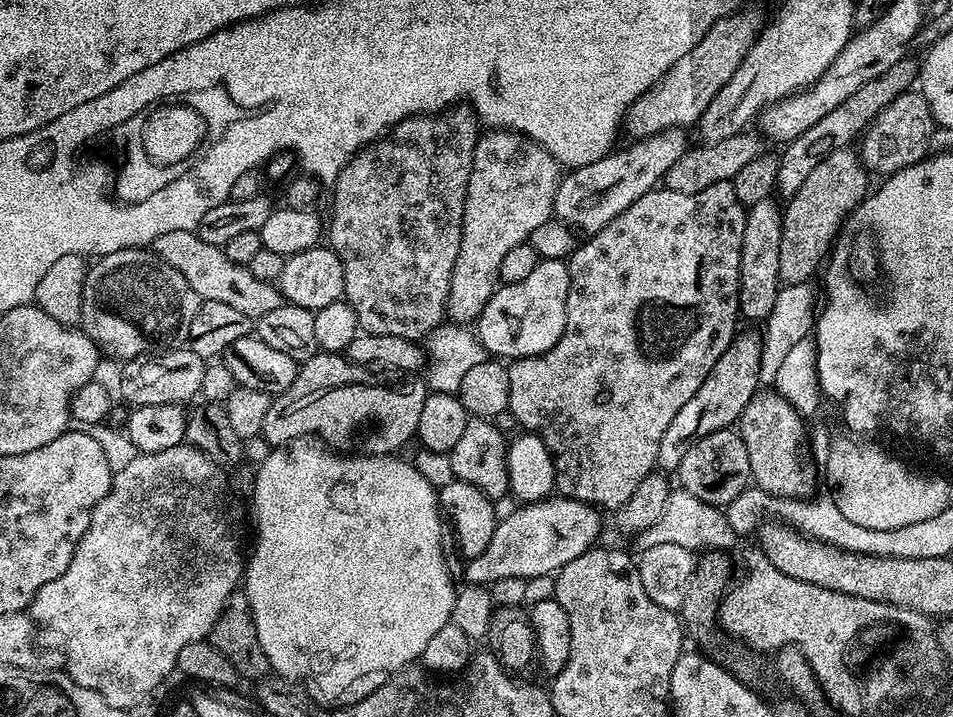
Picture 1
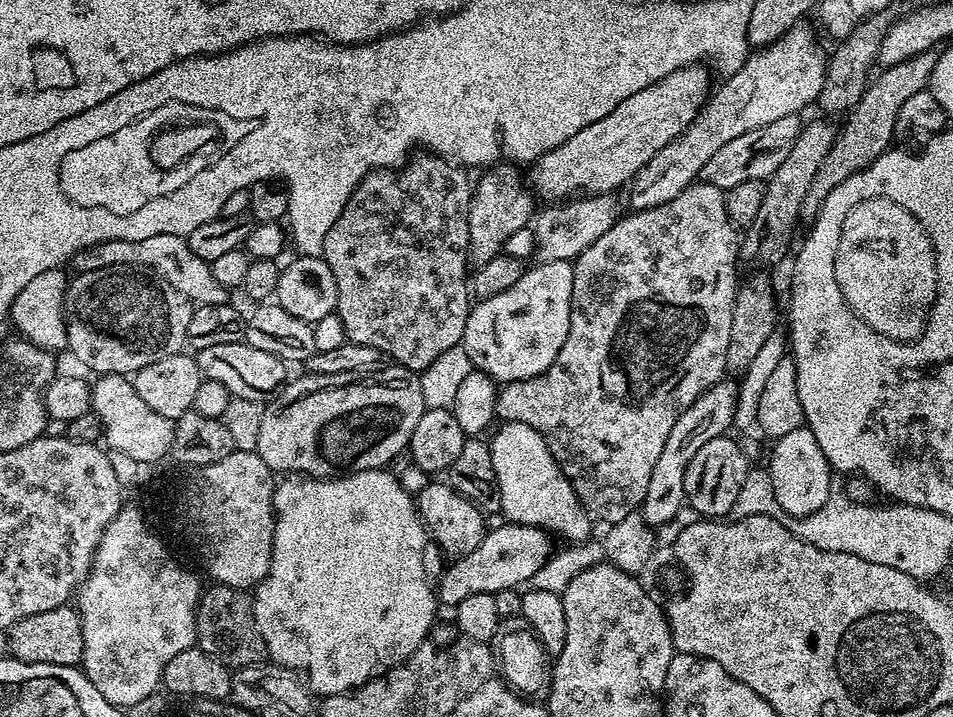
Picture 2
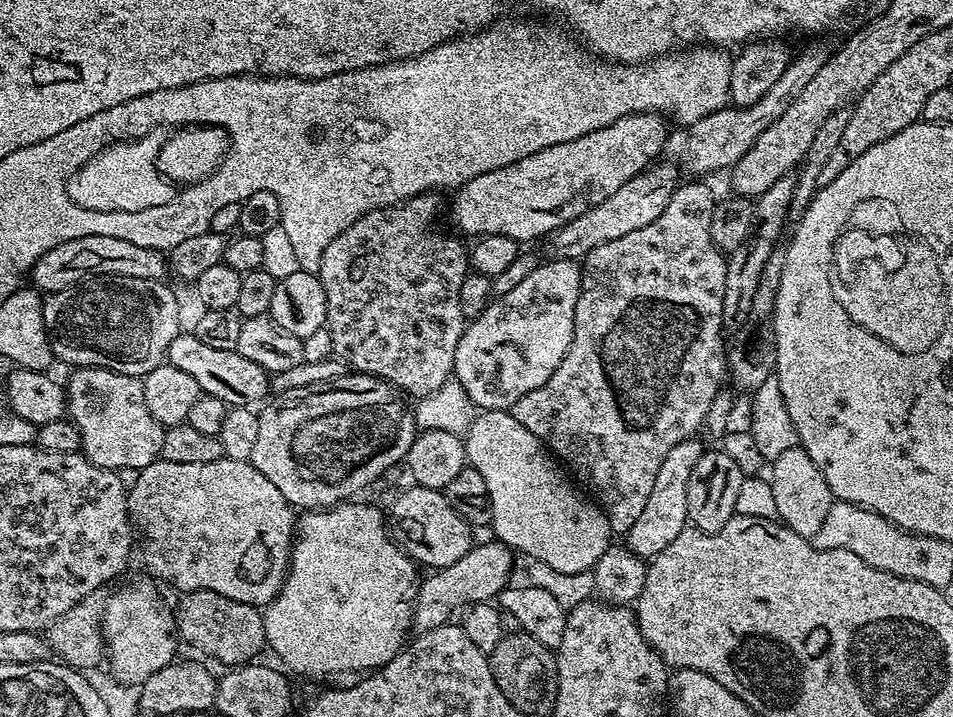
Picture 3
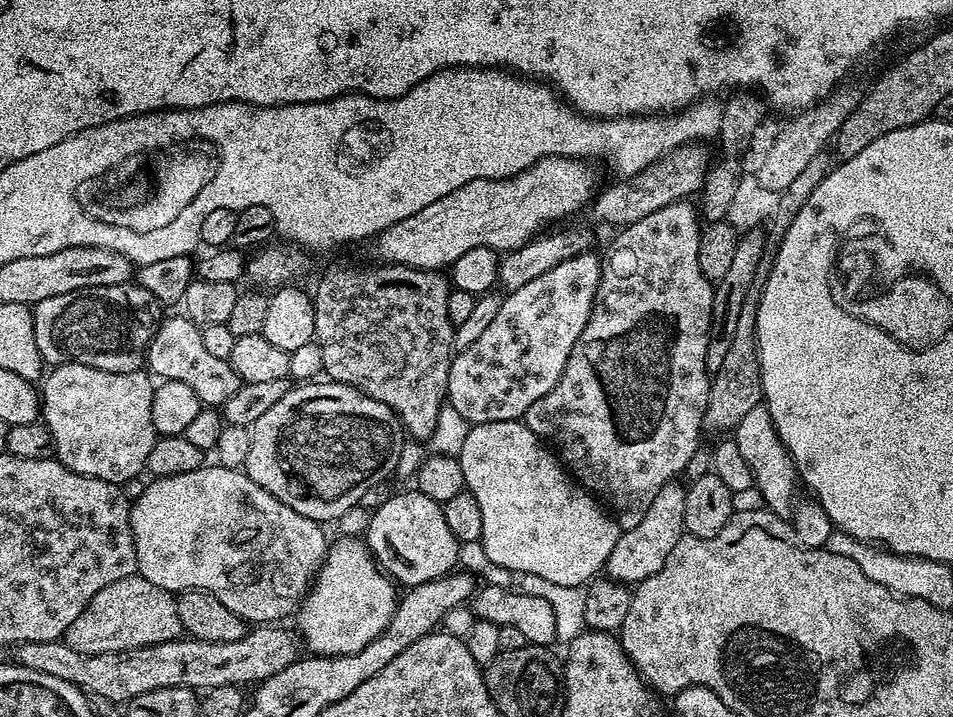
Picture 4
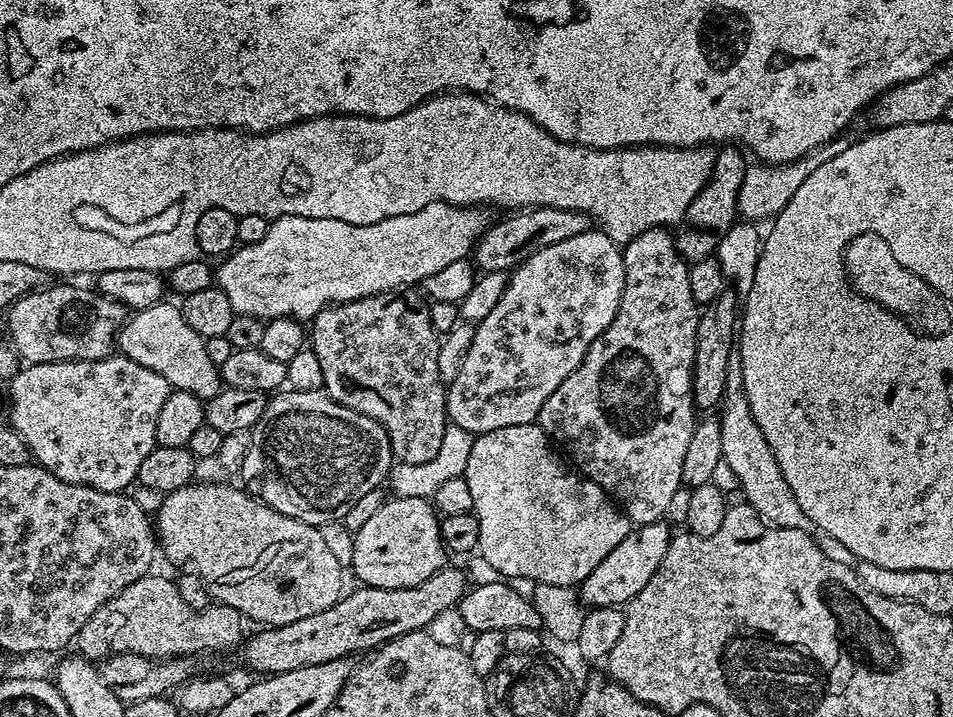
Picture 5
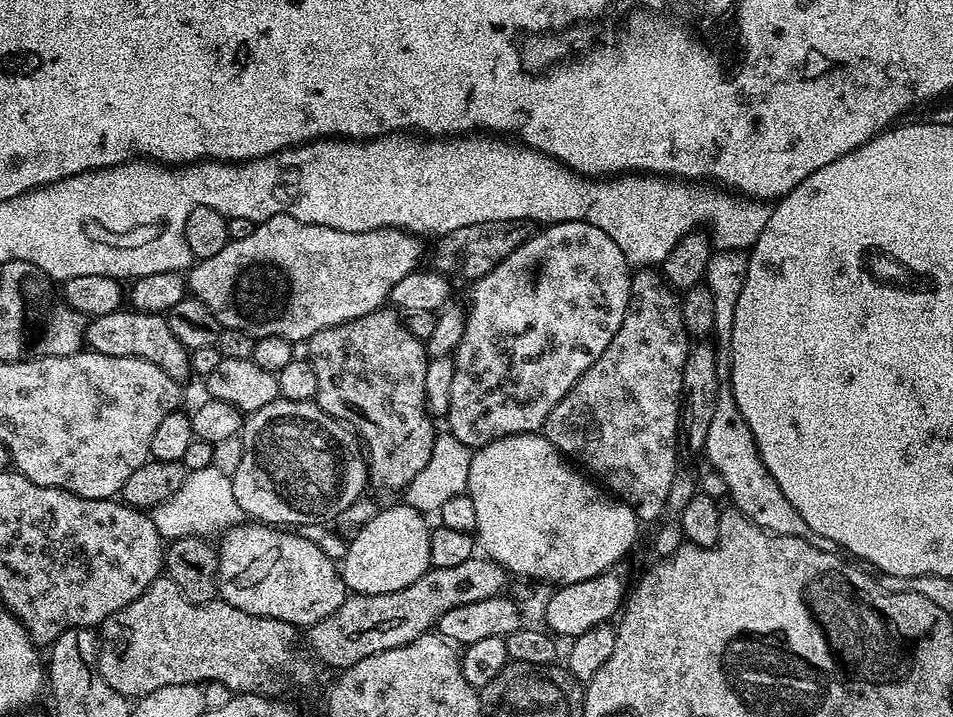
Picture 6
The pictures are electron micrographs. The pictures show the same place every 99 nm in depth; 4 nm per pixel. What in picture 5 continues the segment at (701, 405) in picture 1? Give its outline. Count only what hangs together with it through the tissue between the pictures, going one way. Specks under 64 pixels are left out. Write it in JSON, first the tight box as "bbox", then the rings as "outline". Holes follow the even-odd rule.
{"bbox":[579,522,673,608],"outline":[[[664,522],[641,524],[635,530],[629,531],[628,536],[622,538],[622,542],[618,542],[618,546],[614,546],[614,550],[610,550],[610,554],[606,554],[606,558],[602,558],[602,562],[598,562],[598,566],[594,570],[590,570],[588,577],[579,584],[580,600],[588,608],[627,606],[638,594],[638,590],[642,590],[642,586],[646,586],[646,582],[650,582],[650,578],[654,578],[654,570],[658,570],[658,566],[662,566],[662,558],[666,558],[666,550],[670,546],[672,538],[673,533],[670,531],[669,525]]]}

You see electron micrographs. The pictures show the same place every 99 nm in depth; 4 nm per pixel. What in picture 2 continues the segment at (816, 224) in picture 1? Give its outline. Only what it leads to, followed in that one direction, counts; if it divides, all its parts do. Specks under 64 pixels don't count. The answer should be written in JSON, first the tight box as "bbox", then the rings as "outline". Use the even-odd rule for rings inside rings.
{"bbox":[805,51,936,213],"outline":[[[935,51],[923,52],[914,58],[906,58],[906,62],[889,64],[883,69],[884,73],[877,80],[875,77],[868,84],[859,102],[847,113],[848,121],[845,122],[844,128],[842,124],[837,131],[830,154],[826,154],[822,166],[818,166],[816,176],[806,194],[805,213],[819,212],[821,204],[830,194],[830,190],[834,190],[834,186],[846,182],[846,178],[850,178],[856,172],[861,172],[863,168],[874,163],[882,153],[893,147],[892,136],[897,135],[896,123],[898,114],[902,110],[902,104],[906,102],[906,98],[910,98],[910,94],[918,94],[929,87],[932,71],[936,65],[936,57]]]}

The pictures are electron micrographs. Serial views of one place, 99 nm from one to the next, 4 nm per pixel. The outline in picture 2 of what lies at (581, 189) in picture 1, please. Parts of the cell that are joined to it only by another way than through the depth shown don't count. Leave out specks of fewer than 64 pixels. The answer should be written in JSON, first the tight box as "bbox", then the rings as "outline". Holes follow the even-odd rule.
{"bbox":[532,195,620,264],"outline":[[[607,195],[602,196],[578,196],[567,201],[547,205],[541,213],[537,213],[532,229],[536,246],[534,258],[537,263],[545,264],[554,261],[573,261],[586,247],[593,245],[603,234],[606,234],[619,219],[620,210]]]}

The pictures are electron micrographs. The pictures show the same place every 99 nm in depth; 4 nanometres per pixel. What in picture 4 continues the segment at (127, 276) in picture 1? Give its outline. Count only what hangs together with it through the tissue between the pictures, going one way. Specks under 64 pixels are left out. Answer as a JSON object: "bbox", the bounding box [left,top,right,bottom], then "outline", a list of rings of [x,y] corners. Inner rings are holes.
{"bbox":[32,283,158,372],"outline":[[[135,283],[114,286],[94,286],[73,290],[70,294],[57,294],[55,298],[42,298],[32,308],[34,318],[34,342],[42,354],[45,365],[85,364],[98,370],[111,372],[135,372],[146,364],[148,344],[158,327],[156,299]]]}

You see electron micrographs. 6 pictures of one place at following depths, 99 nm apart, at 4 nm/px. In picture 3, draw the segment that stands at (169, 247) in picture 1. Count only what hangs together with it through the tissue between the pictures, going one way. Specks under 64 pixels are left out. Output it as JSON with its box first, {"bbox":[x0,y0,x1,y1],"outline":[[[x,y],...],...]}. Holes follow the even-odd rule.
{"bbox":[30,234,170,294],"outline":[[[90,234],[86,238],[70,238],[70,242],[62,242],[38,258],[38,262],[32,266],[30,284],[41,294],[51,294],[66,290],[72,284],[81,284],[89,276],[164,280],[167,272],[170,272],[170,268],[164,252],[134,246],[134,242],[125,242],[122,238],[106,238],[106,234]]]}

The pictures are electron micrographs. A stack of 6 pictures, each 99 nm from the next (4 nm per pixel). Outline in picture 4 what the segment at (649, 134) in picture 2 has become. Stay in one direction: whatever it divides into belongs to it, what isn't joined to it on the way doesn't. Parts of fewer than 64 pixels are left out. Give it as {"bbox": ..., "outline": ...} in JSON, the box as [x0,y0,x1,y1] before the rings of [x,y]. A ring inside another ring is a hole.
{"bbox":[374,156,598,270],"outline":[[[547,156],[534,166],[505,180],[478,178],[474,182],[466,182],[466,186],[458,186],[458,190],[450,190],[450,194],[438,198],[438,202],[430,202],[430,206],[422,206],[418,214],[410,214],[410,218],[402,218],[402,222],[379,233],[374,240],[376,252],[381,256],[379,258],[381,261],[390,264],[405,264],[408,268],[433,270],[447,269],[458,258],[462,258],[466,250],[474,246],[494,248],[500,254],[513,252],[514,249],[522,247],[533,239],[543,229],[540,228],[543,224],[552,224],[563,216],[572,216],[592,200],[598,188],[592,167],[589,161],[574,156]]]}

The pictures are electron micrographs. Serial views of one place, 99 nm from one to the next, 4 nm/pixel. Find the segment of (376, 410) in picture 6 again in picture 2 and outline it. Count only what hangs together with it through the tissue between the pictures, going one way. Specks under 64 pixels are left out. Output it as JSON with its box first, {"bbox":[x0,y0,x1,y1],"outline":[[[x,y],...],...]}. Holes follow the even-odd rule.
{"bbox":[323,154,474,374],"outline":[[[420,154],[420,156],[415,160],[415,158],[409,159],[407,163],[403,166],[393,170],[391,168],[377,168],[375,172],[367,172],[367,174],[360,179],[360,184],[354,190],[354,194],[350,199],[348,199],[348,204],[342,210],[342,214],[338,214],[338,222],[334,222],[334,226],[330,226],[330,234],[326,234],[324,239],[324,250],[323,257],[324,261],[330,266],[330,270],[334,274],[334,286],[336,287],[336,310],[335,315],[342,318],[342,326],[344,327],[344,335],[346,337],[347,343],[349,344],[361,344],[367,348],[377,348],[378,351],[383,352],[385,357],[389,361],[395,362],[401,368],[408,368],[410,371],[420,374],[424,369],[431,366],[434,361],[439,358],[440,355],[446,353],[446,351],[459,345],[464,339],[464,331],[466,330],[466,318],[468,317],[468,310],[470,307],[470,268],[468,270],[468,264],[470,265],[470,257],[468,254],[468,239],[470,238],[470,230],[468,229],[468,207],[472,201],[472,194],[474,191],[473,185],[468,184],[469,173],[465,171],[461,165],[455,162],[449,162],[442,156],[435,154]]]}

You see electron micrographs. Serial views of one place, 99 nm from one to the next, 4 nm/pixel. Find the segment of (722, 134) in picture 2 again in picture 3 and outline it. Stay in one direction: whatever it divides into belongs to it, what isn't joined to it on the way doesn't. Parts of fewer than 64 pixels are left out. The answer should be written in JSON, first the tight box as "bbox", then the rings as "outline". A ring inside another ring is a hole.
{"bbox":[551,163,680,261],"outline":[[[653,163],[647,170],[630,178],[626,186],[618,186],[618,190],[614,190],[606,202],[598,202],[598,206],[586,210],[586,214],[578,214],[578,218],[551,233],[551,255],[561,260],[579,261],[588,256],[594,246],[602,246],[602,242],[614,242],[614,238],[622,238],[633,230],[642,230],[642,226],[650,226],[650,222],[654,222],[654,218],[666,210],[680,180],[673,163],[660,163]]]}

